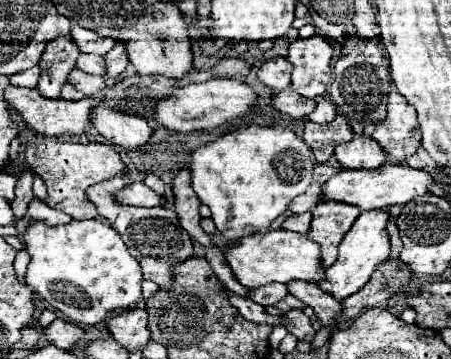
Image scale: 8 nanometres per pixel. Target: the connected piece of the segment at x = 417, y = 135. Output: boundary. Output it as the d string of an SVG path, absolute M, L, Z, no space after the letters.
M391 81L387 103L387 117L383 121L373 123L375 131L371 137L391 155L391 159L405 159L413 155L421 143L421 131L417 123L417 111L395 91Z

